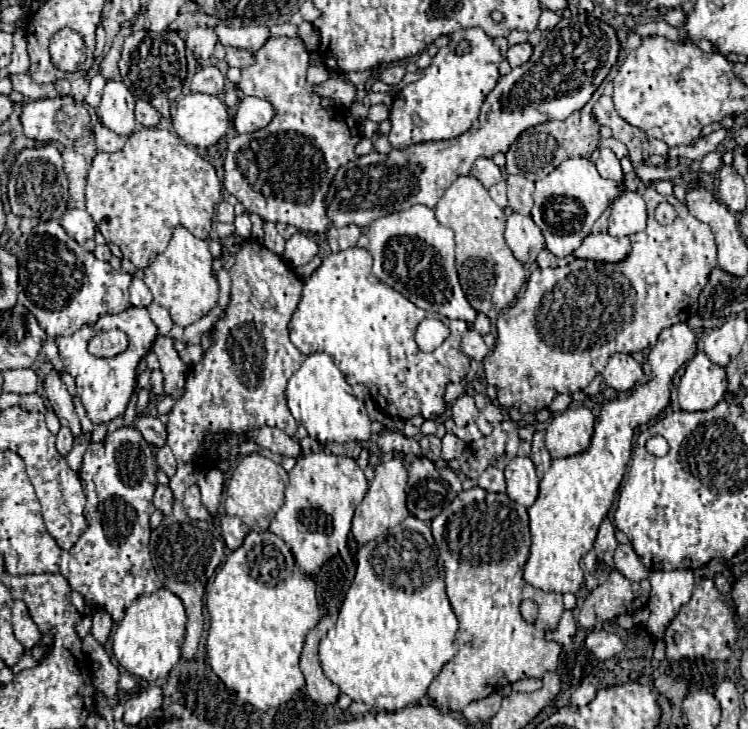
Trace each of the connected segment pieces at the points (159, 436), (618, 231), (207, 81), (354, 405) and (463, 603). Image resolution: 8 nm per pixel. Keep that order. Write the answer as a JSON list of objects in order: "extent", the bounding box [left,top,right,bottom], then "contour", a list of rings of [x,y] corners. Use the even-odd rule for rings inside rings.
[{"extent":[133,414,167,448],"contour":[[[143,414],[143,416],[135,418],[135,424],[133,424],[133,426],[143,434],[143,438],[145,438],[149,444],[153,444],[153,446],[157,446],[157,448],[165,446],[167,432],[165,432],[165,426],[163,426],[157,418]]]},{"extent":[609,192,645,236],"contour":[[[625,192],[611,204],[609,234],[611,236],[631,236],[645,230],[645,202],[637,192]]]},{"extent":[191,66,225,94],"contour":[[[209,66],[209,68],[201,68],[193,80],[191,80],[191,92],[203,92],[203,94],[221,94],[223,92],[223,84],[225,78],[219,72],[219,68]]]},{"extent":[287,354,371,442],"contour":[[[311,354],[305,358],[301,368],[287,384],[287,404],[297,424],[303,424],[309,436],[317,438],[319,442],[369,440],[371,436],[371,420],[363,402],[351,394],[351,386],[345,382],[343,374],[327,354]]]},{"extent":[427,488,563,712],"contour":[[[481,488],[469,490],[467,494],[459,494],[449,508],[445,508],[433,522],[431,522],[435,546],[439,548],[439,556],[445,564],[445,584],[449,602],[459,618],[459,632],[457,656],[443,666],[439,676],[433,680],[427,696],[445,710],[461,712],[473,700],[481,700],[499,688],[513,684],[523,678],[541,678],[547,670],[555,670],[561,654],[561,646],[553,640],[545,640],[547,630],[555,630],[559,624],[563,608],[561,594],[543,592],[539,588],[529,586],[523,580],[523,564],[529,558],[531,534],[529,534],[529,516],[527,508],[513,502],[507,494],[491,494]],[[531,598],[539,604],[539,616],[535,626],[523,620],[519,614],[521,600]]]}]

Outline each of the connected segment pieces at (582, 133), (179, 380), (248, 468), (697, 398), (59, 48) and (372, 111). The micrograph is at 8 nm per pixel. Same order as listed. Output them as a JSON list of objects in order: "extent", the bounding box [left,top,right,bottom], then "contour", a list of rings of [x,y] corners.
[{"extent":[507,104,599,174],"contour":[[[587,104],[583,110],[573,112],[567,120],[551,120],[537,124],[529,130],[525,130],[507,150],[507,174],[547,174],[553,168],[557,168],[563,160],[575,158],[575,156],[591,156],[591,152],[599,144],[599,124],[591,112],[591,104]]]},{"extent":[153,336,187,398],"contour":[[[157,336],[153,352],[159,358],[161,364],[161,372],[163,372],[163,388],[165,394],[171,398],[179,398],[185,386],[185,378],[187,378],[187,366],[181,362],[177,350],[173,348],[173,340],[169,336]]]},{"extent":[225,454,289,532],"contour":[[[249,454],[241,458],[231,474],[229,486],[225,490],[225,512],[229,516],[241,518],[251,530],[265,532],[281,508],[285,504],[285,488],[289,484],[289,476],[281,464],[275,464],[273,460],[261,456],[261,454]]]},{"extent":[677,352,727,412],"contour":[[[697,352],[687,364],[679,386],[677,398],[685,412],[711,410],[727,392],[725,370],[713,364],[705,352]]]},{"extent":[51,28,85,72],"contour":[[[69,28],[59,30],[53,38],[51,38],[51,60],[53,64],[63,70],[63,72],[75,72],[81,68],[83,60],[85,60],[85,48],[83,48],[83,40],[79,34],[75,34]]]},{"extent":[367,104,389,122],"contour":[[[377,104],[377,106],[371,106],[369,108],[369,116],[367,116],[369,120],[373,120],[373,122],[383,122],[383,120],[387,120],[389,118],[389,108],[387,106],[383,106],[383,104]]]}]

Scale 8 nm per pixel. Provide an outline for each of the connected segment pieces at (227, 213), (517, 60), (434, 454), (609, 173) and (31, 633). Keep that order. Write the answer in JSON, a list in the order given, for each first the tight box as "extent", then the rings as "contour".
[{"extent":[217,202,235,222],"contour":[[[221,202],[217,206],[217,220],[219,222],[233,222],[235,214],[233,214],[233,206],[229,202]]]},{"extent":[507,42,533,68],"contour":[[[525,42],[525,44],[517,44],[517,46],[509,46],[509,52],[507,52],[507,62],[511,64],[511,68],[517,68],[521,64],[525,64],[531,56],[533,48]]]},{"extent":[419,436,441,462],"contour":[[[423,436],[419,440],[419,444],[421,444],[421,452],[425,458],[429,458],[433,462],[437,462],[441,458],[441,440],[437,436]]]},{"extent":[595,148,623,180],"contour":[[[601,148],[601,156],[595,162],[597,172],[603,178],[611,178],[611,180],[623,180],[623,170],[619,164],[619,158],[615,156],[615,152],[611,148]]]},{"extent":[11,600,41,650],"contour":[[[15,600],[15,604],[11,606],[11,612],[13,632],[15,632],[15,638],[23,644],[23,648],[31,650],[31,648],[39,646],[41,634],[39,634],[37,626],[33,624],[33,620],[27,612],[27,606],[21,600]]]}]

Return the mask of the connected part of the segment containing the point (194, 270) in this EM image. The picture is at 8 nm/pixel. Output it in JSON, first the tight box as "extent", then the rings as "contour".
{"extent":[143,226,219,328],"contour":[[[179,226],[175,228],[173,238],[165,252],[159,254],[149,268],[145,268],[143,280],[153,294],[153,302],[169,310],[173,324],[185,328],[203,318],[205,314],[209,314],[217,306],[219,282],[213,276],[211,260],[213,256],[209,252],[207,240],[195,238],[189,230]]]}

